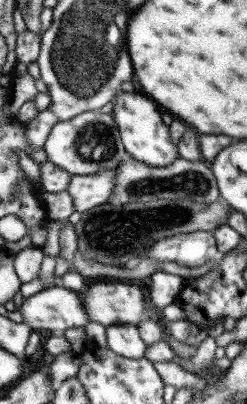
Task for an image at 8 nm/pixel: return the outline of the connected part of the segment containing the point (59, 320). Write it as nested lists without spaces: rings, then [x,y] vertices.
[[[54,285],[23,297],[17,309],[22,322],[33,331],[50,330],[61,334],[71,327],[84,327],[89,323],[83,308],[81,290],[72,290]]]

